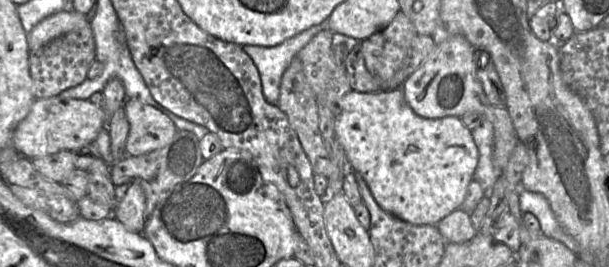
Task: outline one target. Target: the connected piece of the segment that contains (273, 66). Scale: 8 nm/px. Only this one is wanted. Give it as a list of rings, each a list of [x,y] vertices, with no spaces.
[[[327,20],[285,40],[279,45],[263,47],[256,45],[242,46],[256,65],[262,83],[264,97],[268,102],[278,103],[280,83],[299,51],[320,31],[328,29]]]

